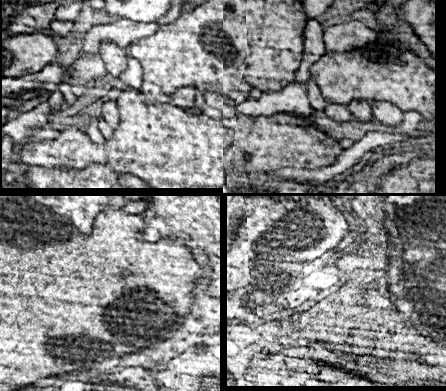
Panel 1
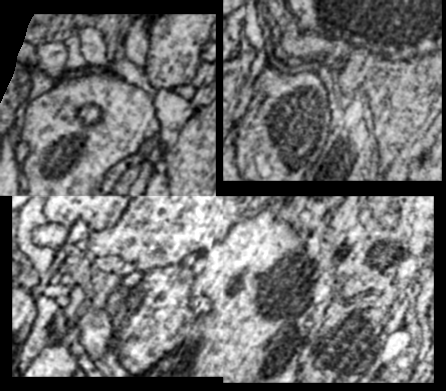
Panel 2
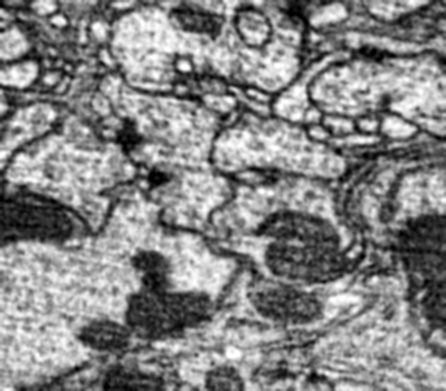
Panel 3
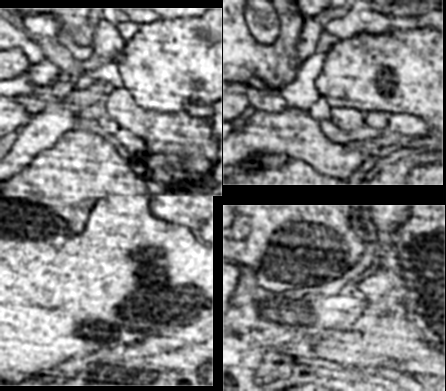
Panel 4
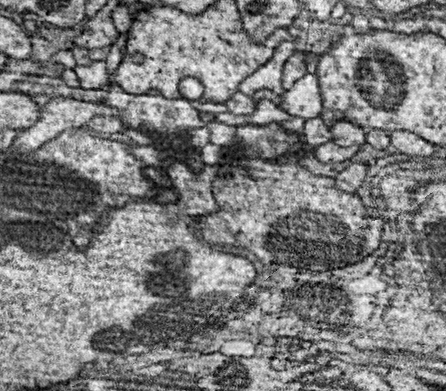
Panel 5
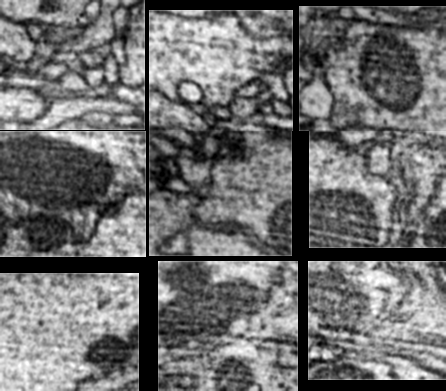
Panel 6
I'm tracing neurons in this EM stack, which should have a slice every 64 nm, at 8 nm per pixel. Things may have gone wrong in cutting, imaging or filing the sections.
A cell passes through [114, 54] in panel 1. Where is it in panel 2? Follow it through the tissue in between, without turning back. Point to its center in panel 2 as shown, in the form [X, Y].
[51, 233]

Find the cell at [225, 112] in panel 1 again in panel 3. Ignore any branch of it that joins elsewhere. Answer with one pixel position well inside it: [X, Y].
[207, 86]

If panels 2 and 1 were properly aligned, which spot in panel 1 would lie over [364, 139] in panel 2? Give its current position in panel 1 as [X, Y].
[309, 297]

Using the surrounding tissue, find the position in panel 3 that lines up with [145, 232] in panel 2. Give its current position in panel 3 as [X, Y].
[145, 118]

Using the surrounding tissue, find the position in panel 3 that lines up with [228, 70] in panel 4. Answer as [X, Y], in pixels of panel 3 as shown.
[217, 70]

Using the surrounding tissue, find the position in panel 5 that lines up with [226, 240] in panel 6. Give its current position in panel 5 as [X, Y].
[229, 255]

